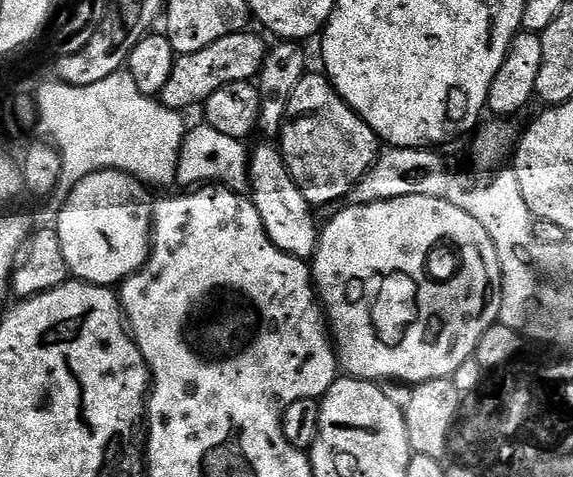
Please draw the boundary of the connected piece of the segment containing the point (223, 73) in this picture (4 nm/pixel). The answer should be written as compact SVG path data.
M244 30L205 46L205 50L197 50L184 56L176 55L169 82L165 82L161 93L164 106L186 110L197 102L206 102L213 90L221 90L221 86L229 86L229 82L254 81L263 69L268 51L269 44L261 37L254 36L251 30Z

